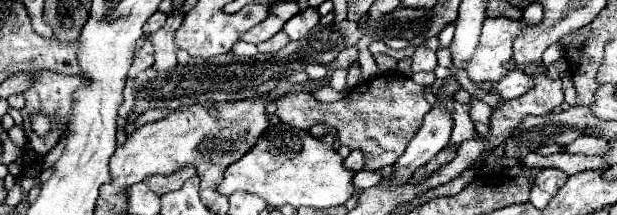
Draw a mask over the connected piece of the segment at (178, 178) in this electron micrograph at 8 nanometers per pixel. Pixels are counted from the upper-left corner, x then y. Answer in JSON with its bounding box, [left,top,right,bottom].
[145,167,195,195]

